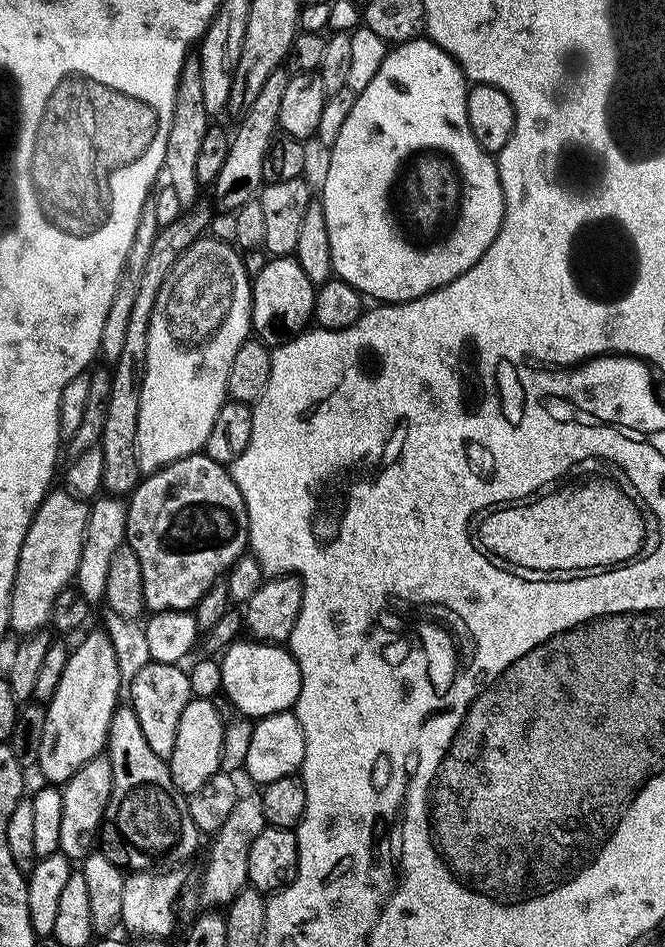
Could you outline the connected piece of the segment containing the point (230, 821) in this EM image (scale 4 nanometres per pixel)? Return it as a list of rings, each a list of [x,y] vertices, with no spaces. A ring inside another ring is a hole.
[[[240,794],[234,808],[211,837],[212,850],[208,854],[208,862],[204,866],[204,881],[200,884],[200,900],[205,909],[223,909],[238,895],[243,888],[249,887],[248,871],[250,870],[250,842],[262,834],[265,827],[262,814],[262,798],[259,794]]]

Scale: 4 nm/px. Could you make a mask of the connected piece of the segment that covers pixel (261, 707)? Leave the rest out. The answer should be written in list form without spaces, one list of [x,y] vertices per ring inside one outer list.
[[[240,638],[219,657],[222,692],[239,715],[259,718],[287,712],[293,707],[302,686],[302,674],[291,651],[279,643]]]

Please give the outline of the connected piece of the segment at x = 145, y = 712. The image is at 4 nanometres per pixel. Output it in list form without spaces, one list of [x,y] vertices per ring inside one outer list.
[[[157,660],[142,666],[130,683],[127,699],[134,714],[138,714],[138,723],[142,726],[142,735],[154,754],[168,757],[174,754],[174,737],[178,730],[178,718],[182,710],[193,700],[190,690],[190,678],[180,664],[163,664]]]

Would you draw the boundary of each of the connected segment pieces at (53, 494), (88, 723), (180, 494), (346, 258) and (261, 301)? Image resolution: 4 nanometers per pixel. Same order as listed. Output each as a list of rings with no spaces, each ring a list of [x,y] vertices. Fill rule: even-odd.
[[[67,490],[56,491],[49,491],[32,515],[20,547],[8,607],[8,627],[13,633],[31,634],[41,631],[51,621],[54,598],[58,598],[58,594],[62,594],[62,590],[69,587],[76,578],[84,535],[88,529],[89,505]]]
[[[104,630],[87,632],[79,637],[80,645],[69,651],[66,670],[62,670],[62,678],[58,681],[58,690],[54,690],[54,698],[47,701],[45,707],[45,725],[36,764],[41,774],[48,779],[45,781],[52,786],[62,786],[74,774],[78,774],[78,770],[82,770],[82,766],[86,766],[90,758],[99,756],[105,751],[110,718],[116,712],[118,701],[121,699],[118,659],[115,658],[114,646],[111,645],[110,638]]]
[[[203,451],[178,458],[157,472],[147,473],[127,497],[127,547],[138,554],[142,566],[142,594],[144,607],[153,612],[186,612],[195,609],[196,603],[210,590],[215,580],[248,548],[248,515],[246,502],[225,465],[214,462]]]
[[[417,38],[407,40],[404,44],[397,44],[389,51],[387,58],[382,62],[382,66],[378,66],[378,74],[374,74],[374,78],[370,78],[370,86],[366,86],[366,90],[362,90],[357,95],[354,106],[350,110],[350,114],[346,118],[346,122],[342,122],[342,130],[338,134],[338,138],[330,146],[332,152],[328,156],[328,169],[324,172],[324,197],[322,203],[324,205],[324,213],[326,214],[326,230],[330,234],[330,258],[332,259],[333,273],[339,279],[346,281],[350,286],[354,286],[360,291],[361,296],[372,302],[383,302],[386,304],[401,304],[407,300],[417,300],[418,297],[426,295],[428,292],[438,290],[442,286],[446,286],[450,282],[454,282],[454,278],[458,278],[462,274],[466,274],[466,270],[470,270],[470,266],[474,266],[474,262],[478,262],[478,258],[482,258],[482,254],[486,254],[486,250],[490,246],[490,242],[494,240],[504,217],[504,195],[502,194],[502,182],[500,175],[496,169],[496,161],[493,153],[485,152],[483,146],[478,142],[478,138],[474,138],[474,134],[468,125],[468,90],[470,84],[461,70],[460,65],[443,52],[438,45],[432,43],[428,38]]]
[[[274,256],[252,281],[252,332],[264,344],[275,346],[309,327],[317,285],[306,278],[306,270],[292,256]]]

